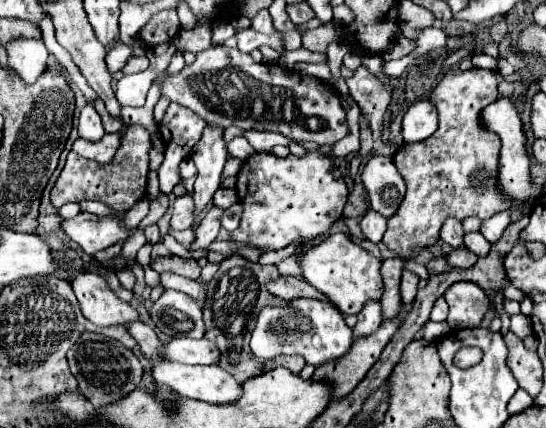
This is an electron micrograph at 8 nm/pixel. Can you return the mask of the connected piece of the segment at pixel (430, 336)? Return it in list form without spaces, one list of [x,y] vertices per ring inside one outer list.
[[[427,322],[427,326],[423,326],[423,338],[427,342],[437,342],[441,336],[445,336],[449,332],[449,326],[443,322]]]

